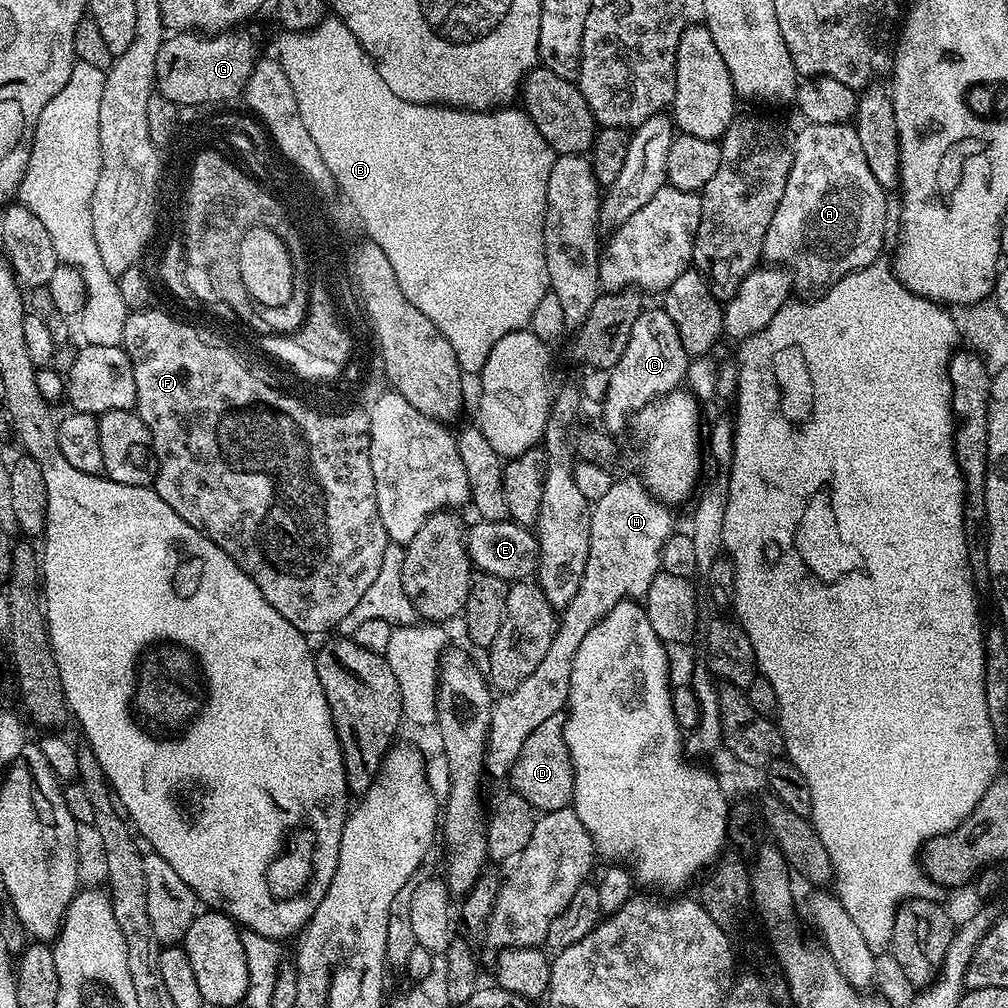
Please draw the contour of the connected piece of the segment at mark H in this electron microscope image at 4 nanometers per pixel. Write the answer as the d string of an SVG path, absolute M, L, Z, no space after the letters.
M637 476L614 481L597 500L594 500L591 505L590 554L586 554L586 570L582 570L582 582L578 582L578 592L559 613L556 633L550 642L550 650L546 650L546 658L542 658L542 662L534 666L534 674L530 674L526 682L522 682L514 690L495 697L488 727L488 744L484 748L488 776L507 777L518 758L518 750L522 750L522 742L526 742L526 738L530 738L530 733L541 722L546 722L546 718L550 718L555 712L565 711L570 688L570 666L582 638L606 613L614 610L618 602L629 598L643 598L646 590L650 590L650 582L654 582L657 572L661 571L660 551L674 533L672 512L668 509L671 507L653 495L647 483Z

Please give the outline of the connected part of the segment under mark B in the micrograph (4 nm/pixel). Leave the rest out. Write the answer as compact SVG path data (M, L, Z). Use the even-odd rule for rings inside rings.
M326 18L321 24L310 29L309 32L284 32L281 37L278 59L282 70L286 70L286 78L290 78L290 86L294 90L294 98L298 102L298 114L302 114L302 122L306 122L306 130L310 130L310 138L314 138L314 146L318 146L318 154L322 154L322 162L328 164L333 181L341 187L343 199L347 203L348 200L352 203L352 208L356 211L356 216L360 219L361 226L368 231L365 233L369 237L374 238L376 244L382 246L382 254L386 254L386 258L390 258L390 266L394 268L394 274L398 274L398 284L400 289L406 294L406 298L410 298L410 302L414 302L414 306L418 306L418 310L422 310L422 314L432 317L434 326L438 326L438 330L444 335L446 342L450 342L450 346L456 355L456 361L460 364L461 373L479 373L481 365L486 362L488 349L494 346L496 340L511 332L508 328L508 312L524 314L524 326L528 326L535 307L538 306L538 302L542 300L545 292L549 291L546 258L544 257L544 211L546 210L546 182L550 179L550 166L554 159L552 147L548 145L546 138L542 138L542 134L536 132L533 124L529 124L527 116L523 115L521 109L516 106L501 106L491 110L477 110L475 108L450 108L446 104L415 104L414 102L406 102L402 98L398 98L398 94L394 94L394 90L390 90L390 86L386 86L386 82L382 82L376 65L364 53L364 48L358 42L358 38L354 38L354 34L350 34L350 30L346 30L346 26L340 20Z

